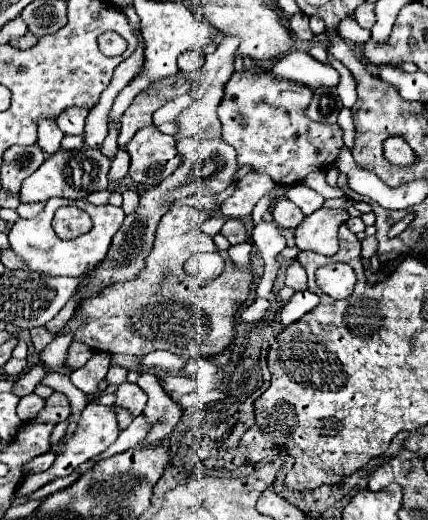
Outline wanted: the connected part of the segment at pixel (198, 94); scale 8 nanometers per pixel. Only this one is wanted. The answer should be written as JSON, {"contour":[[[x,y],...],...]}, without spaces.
{"contour":[[[225,37],[221,41],[221,45],[217,47],[215,53],[207,55],[205,57],[205,63],[199,71],[199,81],[195,83],[193,87],[193,105],[183,113],[179,115],[179,119],[175,121],[181,131],[177,133],[177,139],[179,137],[195,137],[195,139],[221,139],[221,123],[217,119],[217,105],[223,97],[223,87],[225,83],[229,81],[229,77],[233,75],[233,57],[235,57],[235,51],[237,51],[237,45],[239,45],[239,39],[235,37]]]}

